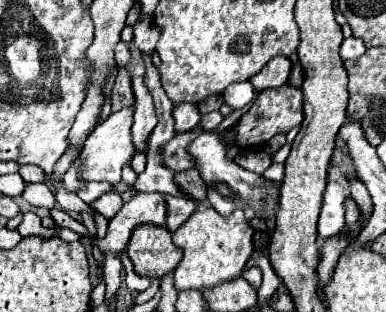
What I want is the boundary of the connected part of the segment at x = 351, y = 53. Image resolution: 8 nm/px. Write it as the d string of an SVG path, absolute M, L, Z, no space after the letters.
M348 37L348 39L344 39L344 43L342 43L342 47L340 47L340 57L342 57L344 61L346 61L346 59L356 59L356 57L360 57L364 51L366 51L366 47L364 47L364 43L362 43L360 39Z

